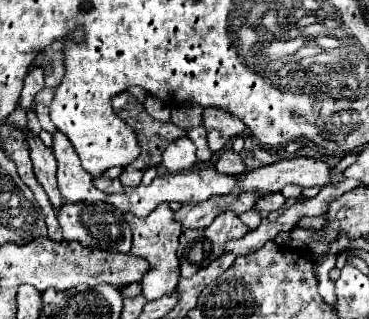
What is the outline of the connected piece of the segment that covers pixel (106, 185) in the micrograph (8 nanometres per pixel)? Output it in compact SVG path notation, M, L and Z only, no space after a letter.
M97 177L93 179L93 185L103 191L103 193L123 193L123 185L119 179L107 179L107 177Z

